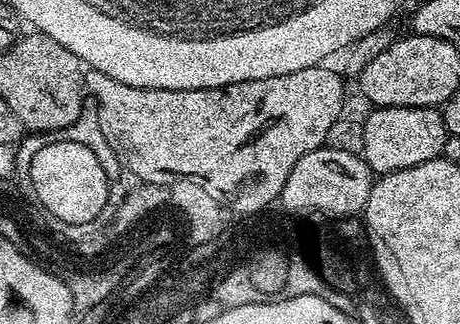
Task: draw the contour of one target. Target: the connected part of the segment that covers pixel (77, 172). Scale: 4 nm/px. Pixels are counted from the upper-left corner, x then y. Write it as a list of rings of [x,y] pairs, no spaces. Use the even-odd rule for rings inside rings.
[[[52,139],[53,142],[44,142],[41,150],[33,158],[35,187],[39,189],[39,196],[45,198],[42,211],[57,210],[63,212],[63,200],[61,198],[71,198],[73,202],[73,214],[89,214],[89,208],[102,210],[99,205],[101,198],[108,196],[99,196],[104,194],[103,190],[113,190],[112,185],[107,179],[105,170],[101,170],[101,162],[97,162],[97,154],[89,150],[89,146],[81,146],[81,142],[69,142],[68,140]],[[77,194],[77,198],[73,198]],[[93,194],[93,196],[87,196]],[[83,196],[87,200],[83,200]]]

